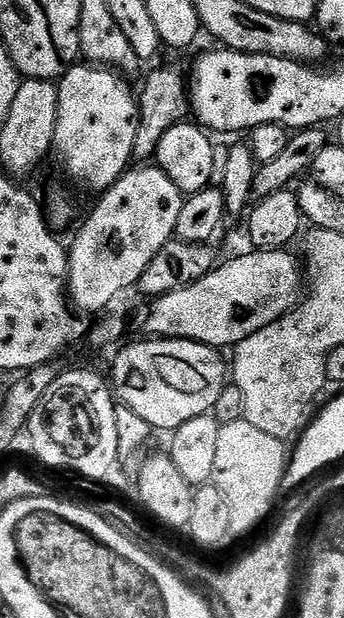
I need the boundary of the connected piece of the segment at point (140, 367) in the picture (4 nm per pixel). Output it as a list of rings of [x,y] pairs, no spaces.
[[[142,339],[125,345],[115,356],[109,378],[114,399],[164,434],[174,432],[189,418],[208,415],[223,392],[223,383],[229,380],[222,355],[192,340]]]

